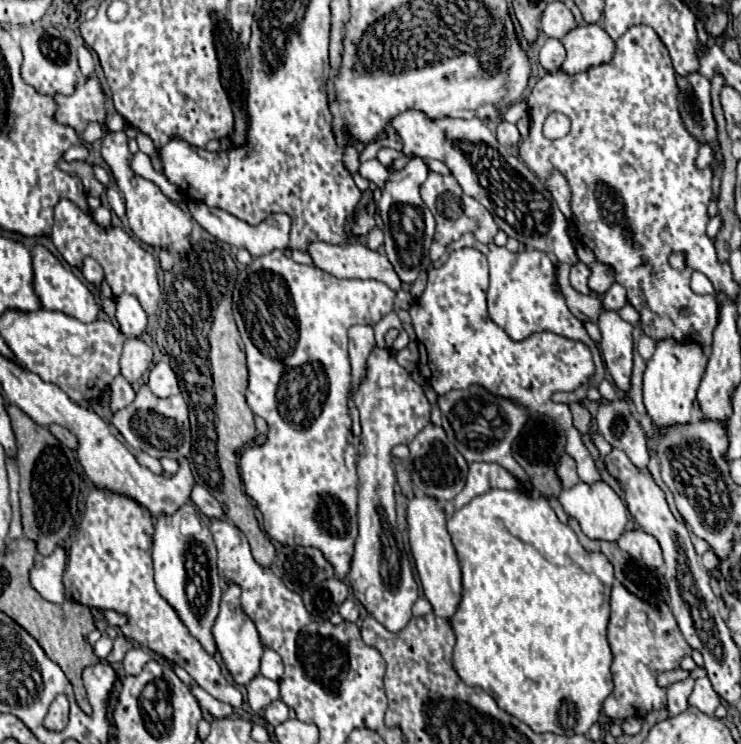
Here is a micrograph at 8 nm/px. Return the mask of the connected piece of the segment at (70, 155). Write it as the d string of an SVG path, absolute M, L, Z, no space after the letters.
M84 143L72 145L66 153L64 153L64 161L86 161L88 159L88 147Z

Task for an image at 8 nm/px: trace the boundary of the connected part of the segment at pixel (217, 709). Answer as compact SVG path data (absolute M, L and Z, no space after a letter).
M194 685L194 687L190 687L190 691L192 691L192 695L196 697L196 701L200 703L200 707L204 707L206 711L210 711L210 715L214 715L216 719L230 717L230 715L234 713L234 709L232 709L228 703L222 703L222 701L218 701L218 699L214 699L214 697L208 695L202 687Z

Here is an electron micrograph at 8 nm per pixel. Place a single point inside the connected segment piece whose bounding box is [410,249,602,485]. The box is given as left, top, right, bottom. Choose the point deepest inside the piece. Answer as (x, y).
(460, 345)

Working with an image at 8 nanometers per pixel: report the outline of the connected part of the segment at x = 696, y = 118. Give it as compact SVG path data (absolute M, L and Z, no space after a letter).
M700 73L678 77L680 113L688 131L700 141L716 147L716 123L710 103L710 81Z

